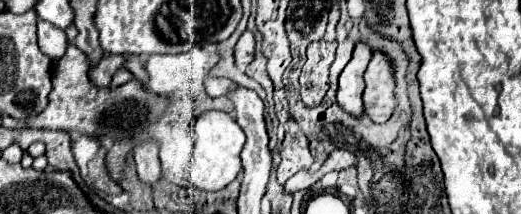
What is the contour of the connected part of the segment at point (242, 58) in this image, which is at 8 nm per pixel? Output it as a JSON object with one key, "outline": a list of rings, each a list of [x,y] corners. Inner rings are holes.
{"outline":[[[245,31],[235,47],[235,63],[237,67],[247,67],[255,59],[255,35]]]}

